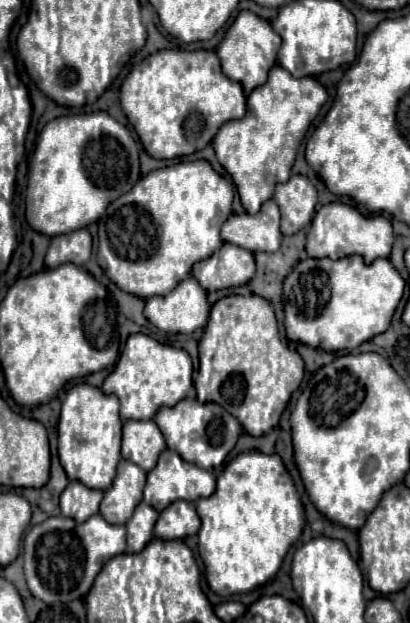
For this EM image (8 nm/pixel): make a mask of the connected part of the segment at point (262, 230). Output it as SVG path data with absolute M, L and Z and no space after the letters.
M274 200L262 204L258 214L232 214L222 230L222 240L250 252L276 252L282 242L280 210Z

